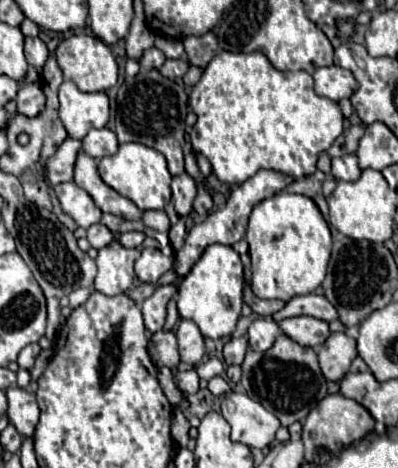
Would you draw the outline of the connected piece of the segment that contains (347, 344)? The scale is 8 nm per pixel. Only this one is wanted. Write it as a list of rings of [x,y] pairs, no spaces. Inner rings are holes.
[[[332,332],[328,340],[318,348],[320,368],[326,380],[342,380],[350,368],[350,362],[358,356],[356,340],[344,332]]]

